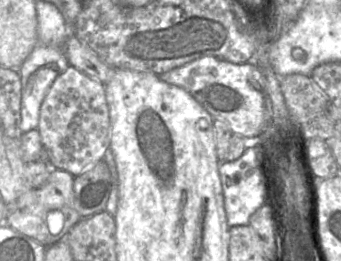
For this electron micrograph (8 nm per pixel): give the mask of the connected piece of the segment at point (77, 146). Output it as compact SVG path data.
M70 66L47 92L40 108L37 130L46 161L52 169L77 177L103 160L110 146L110 118L104 85Z

